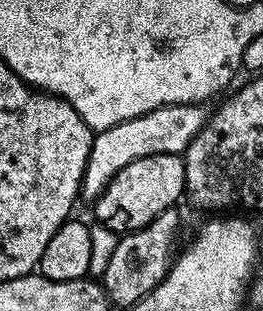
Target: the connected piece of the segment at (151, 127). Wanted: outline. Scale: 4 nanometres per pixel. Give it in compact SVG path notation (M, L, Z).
M171 104L155 108L143 116L135 116L135 120L123 120L123 124L115 124L115 128L96 131L85 175L81 181L80 197L97 199L120 170L127 168L127 164L135 160L143 160L143 156L184 155L193 137L205 127L205 121L209 119L210 111L205 109L206 107L201 104Z

